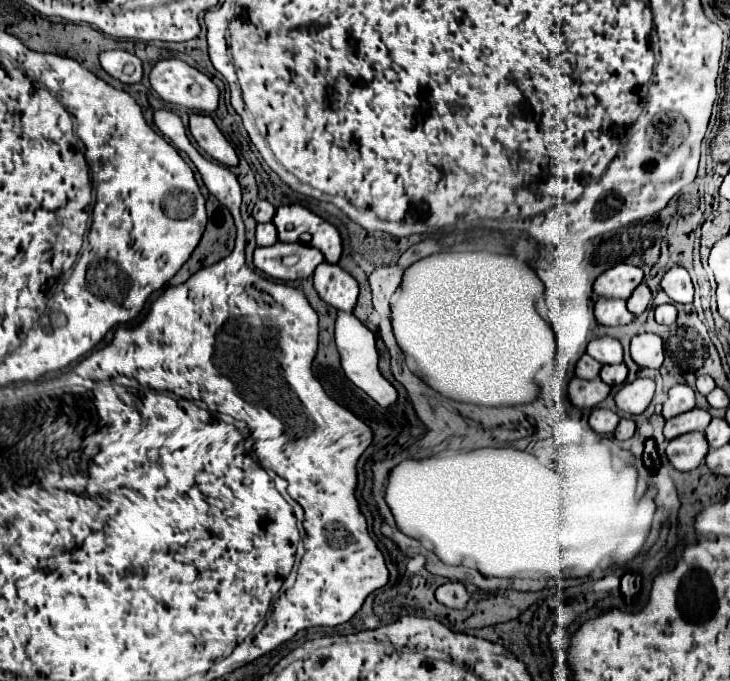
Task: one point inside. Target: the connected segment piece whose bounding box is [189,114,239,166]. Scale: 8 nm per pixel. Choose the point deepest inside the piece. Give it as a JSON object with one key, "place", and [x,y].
{"place":[204,130]}

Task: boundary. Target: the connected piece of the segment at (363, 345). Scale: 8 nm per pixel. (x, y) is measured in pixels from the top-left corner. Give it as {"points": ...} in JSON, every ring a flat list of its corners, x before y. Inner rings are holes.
{"points":[[339,310,337,322,335,322,335,344,337,344,337,350,341,354,341,366,347,374,347,378,355,386,359,386,365,394,369,394,379,406,391,406,397,400,397,390,379,372,379,366,377,366,379,354,377,354,377,348,375,348,373,332,369,328,365,328,351,312]]}

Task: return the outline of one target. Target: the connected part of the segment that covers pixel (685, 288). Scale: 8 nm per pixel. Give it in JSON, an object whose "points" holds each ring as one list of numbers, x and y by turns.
{"points":[[673,266,661,280,661,288,665,294,681,304,691,304,693,302,693,284,689,278,689,272,681,266]]}

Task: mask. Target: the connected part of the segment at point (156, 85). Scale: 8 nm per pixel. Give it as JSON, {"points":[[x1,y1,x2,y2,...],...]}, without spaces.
{"points":[[159,60,149,74,153,90,171,104,213,114,219,102,219,88,197,68,183,60]]}

